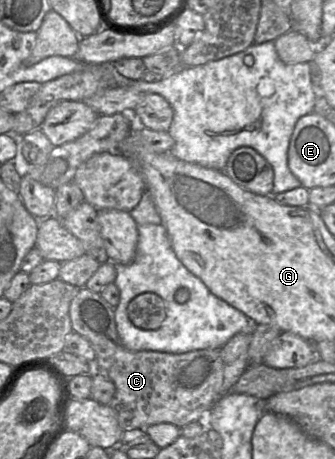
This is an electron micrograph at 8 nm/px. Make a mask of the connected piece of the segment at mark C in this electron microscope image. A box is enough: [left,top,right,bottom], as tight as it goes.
[69,287,223,430]

